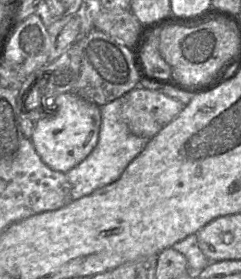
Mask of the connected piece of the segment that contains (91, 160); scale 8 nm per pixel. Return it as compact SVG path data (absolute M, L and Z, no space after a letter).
M123 97L100 107L101 126L98 143L81 163L66 173L71 184L72 200L90 195L95 190L119 179L130 162L145 148L150 139L134 135L121 117Z

